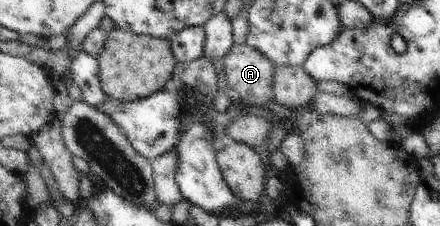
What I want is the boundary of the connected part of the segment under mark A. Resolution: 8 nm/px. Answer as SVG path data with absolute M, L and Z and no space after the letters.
M247 42L235 44L223 61L226 84L250 106L264 106L273 100L275 64Z

